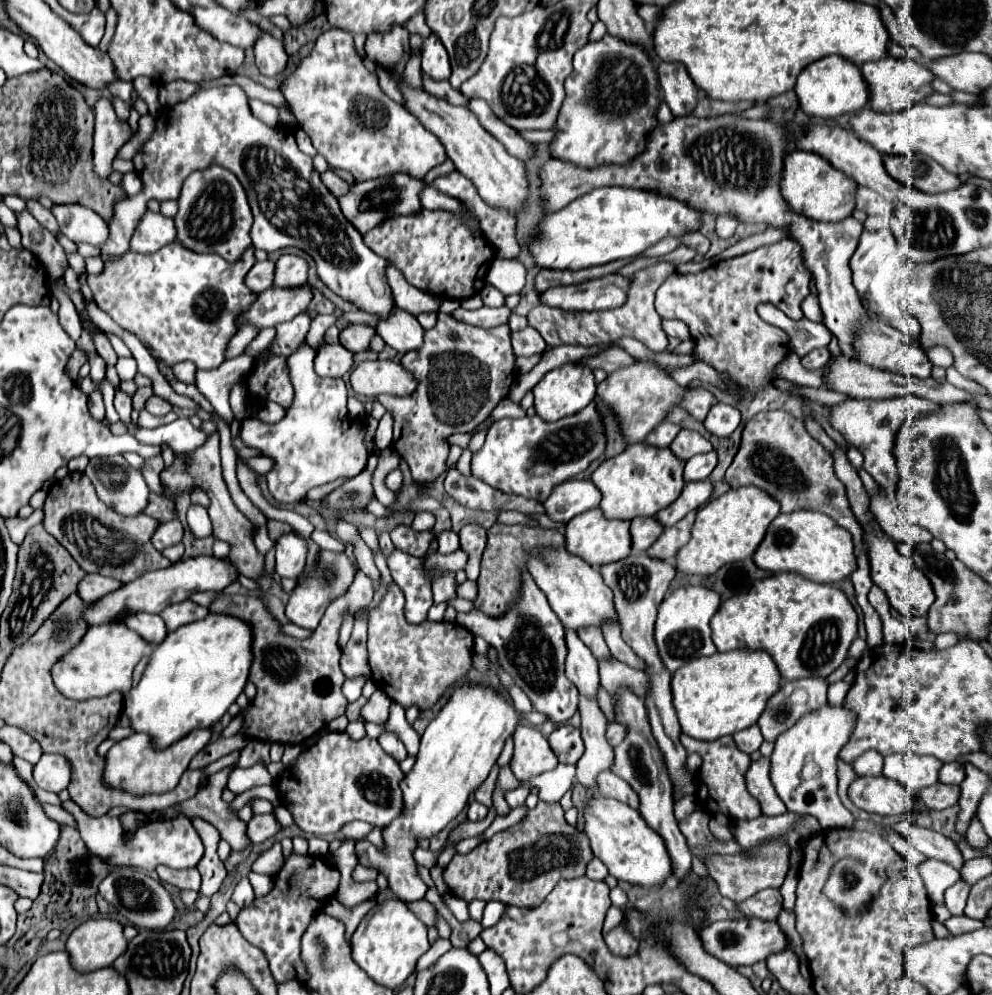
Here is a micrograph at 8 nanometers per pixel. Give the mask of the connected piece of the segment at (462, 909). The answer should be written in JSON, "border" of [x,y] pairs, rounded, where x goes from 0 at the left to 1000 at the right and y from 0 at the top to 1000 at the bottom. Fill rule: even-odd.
{"border":[[[453,897],[447,899],[447,904],[449,904],[451,912],[457,916],[457,920],[461,922],[461,926],[469,928],[469,926],[475,924],[475,922],[473,922],[473,908],[471,908],[471,906],[467,906],[467,904],[463,904],[463,902],[455,902]]]}

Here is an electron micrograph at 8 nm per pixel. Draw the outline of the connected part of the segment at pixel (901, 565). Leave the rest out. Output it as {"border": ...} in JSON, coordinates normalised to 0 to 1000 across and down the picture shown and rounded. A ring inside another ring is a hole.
{"border":[[[872,534],[872,546],[874,546],[876,566],[878,566],[880,586],[892,594],[898,610],[902,610],[912,620],[932,620],[936,610],[943,604],[943,596],[936,582],[920,568],[918,562],[906,558],[904,550],[898,546],[894,536],[886,534],[886,538],[878,538],[878,534],[876,536]]]}

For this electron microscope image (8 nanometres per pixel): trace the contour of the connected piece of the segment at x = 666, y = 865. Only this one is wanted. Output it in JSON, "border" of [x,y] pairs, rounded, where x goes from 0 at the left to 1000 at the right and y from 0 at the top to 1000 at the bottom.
{"border":[[[596,801],[588,809],[588,823],[590,823],[590,837],[596,845],[596,855],[606,867],[614,873],[614,877],[638,889],[646,889],[650,893],[666,891],[668,883],[676,879],[676,863],[670,853],[670,845],[666,839],[656,835],[656,831],[648,825],[644,815],[624,807],[620,803],[610,801]]]}

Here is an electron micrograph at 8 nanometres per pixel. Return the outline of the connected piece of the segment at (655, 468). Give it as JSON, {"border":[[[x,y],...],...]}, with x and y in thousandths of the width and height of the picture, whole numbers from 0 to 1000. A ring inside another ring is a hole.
{"border":[[[652,445],[634,447],[628,455],[608,463],[596,483],[606,491],[606,514],[612,522],[640,522],[640,520],[658,520],[672,508],[676,508],[691,483],[689,483],[691,463],[680,459],[674,449],[656,449]]]}

